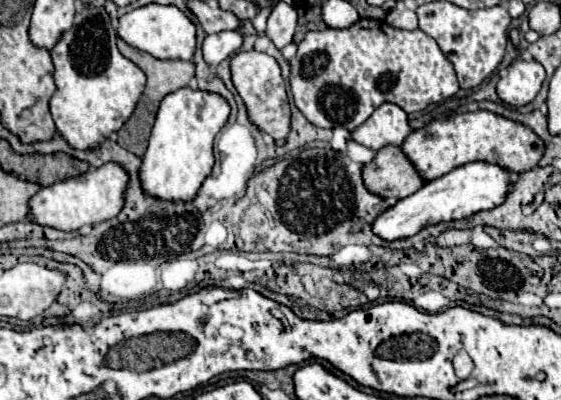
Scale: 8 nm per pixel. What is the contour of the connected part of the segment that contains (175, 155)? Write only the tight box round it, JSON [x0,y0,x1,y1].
[141,87,231,201]

